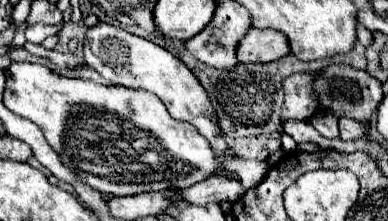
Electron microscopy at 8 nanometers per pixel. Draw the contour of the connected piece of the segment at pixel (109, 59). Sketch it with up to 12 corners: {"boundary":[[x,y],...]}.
{"boundary":[[120,27],[86,31],[84,59],[106,81],[158,95],[208,139],[246,191],[264,161],[226,155],[206,91],[176,55]]}

